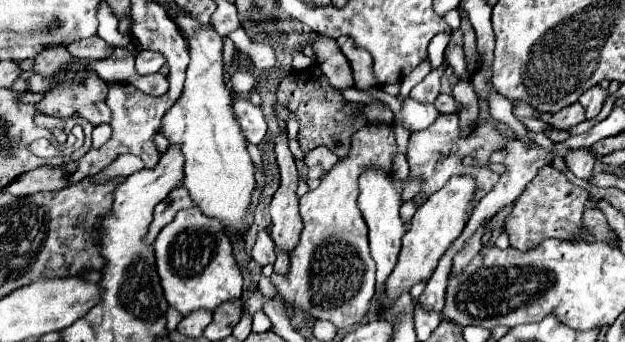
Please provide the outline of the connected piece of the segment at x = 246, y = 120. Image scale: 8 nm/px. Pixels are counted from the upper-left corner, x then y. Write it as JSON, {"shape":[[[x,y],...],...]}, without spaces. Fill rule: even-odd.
{"shape":[[[237,99],[235,101],[235,115],[241,123],[241,129],[247,137],[249,143],[261,143],[265,131],[267,131],[267,123],[265,117],[261,113],[261,107],[253,105],[249,99]]]}

